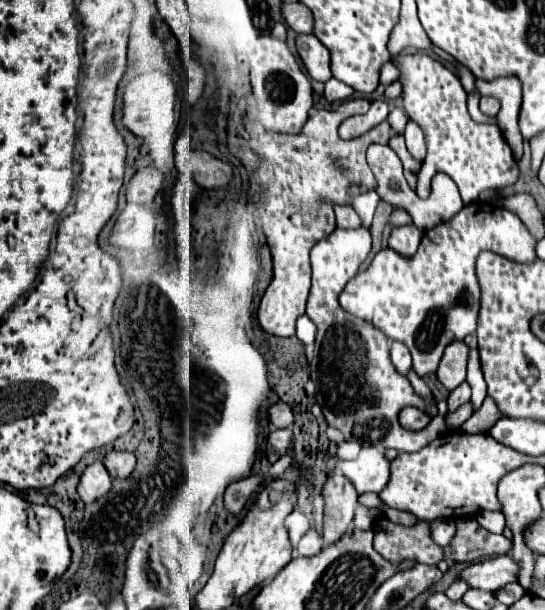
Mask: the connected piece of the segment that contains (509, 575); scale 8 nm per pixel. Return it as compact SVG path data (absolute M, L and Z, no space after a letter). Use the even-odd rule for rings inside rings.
M497 556L471 564L461 572L461 578L471 588L497 592L511 582L519 582L519 564L511 556Z

